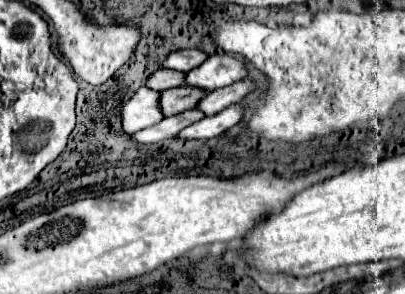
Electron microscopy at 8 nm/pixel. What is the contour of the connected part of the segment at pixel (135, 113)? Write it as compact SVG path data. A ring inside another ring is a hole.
M142 86L132 94L130 100L122 102L120 118L122 118L124 132L132 134L160 122L164 116L158 108L158 98L160 98L158 92Z

